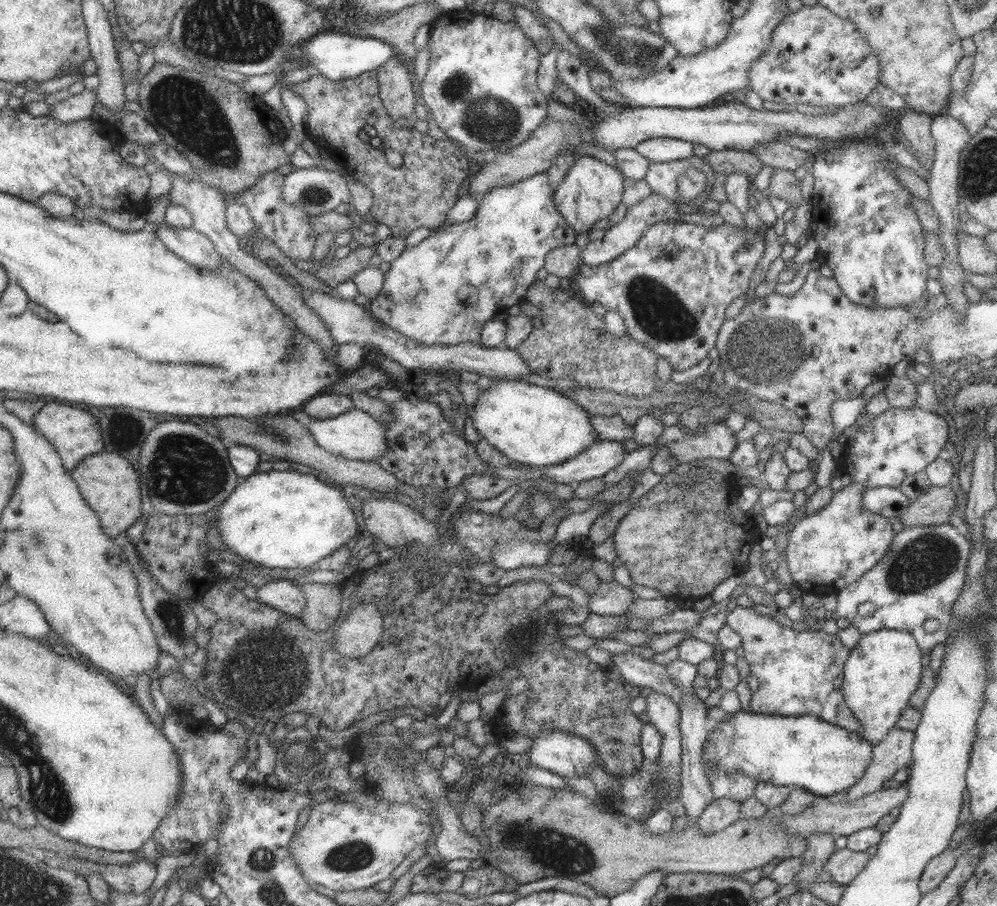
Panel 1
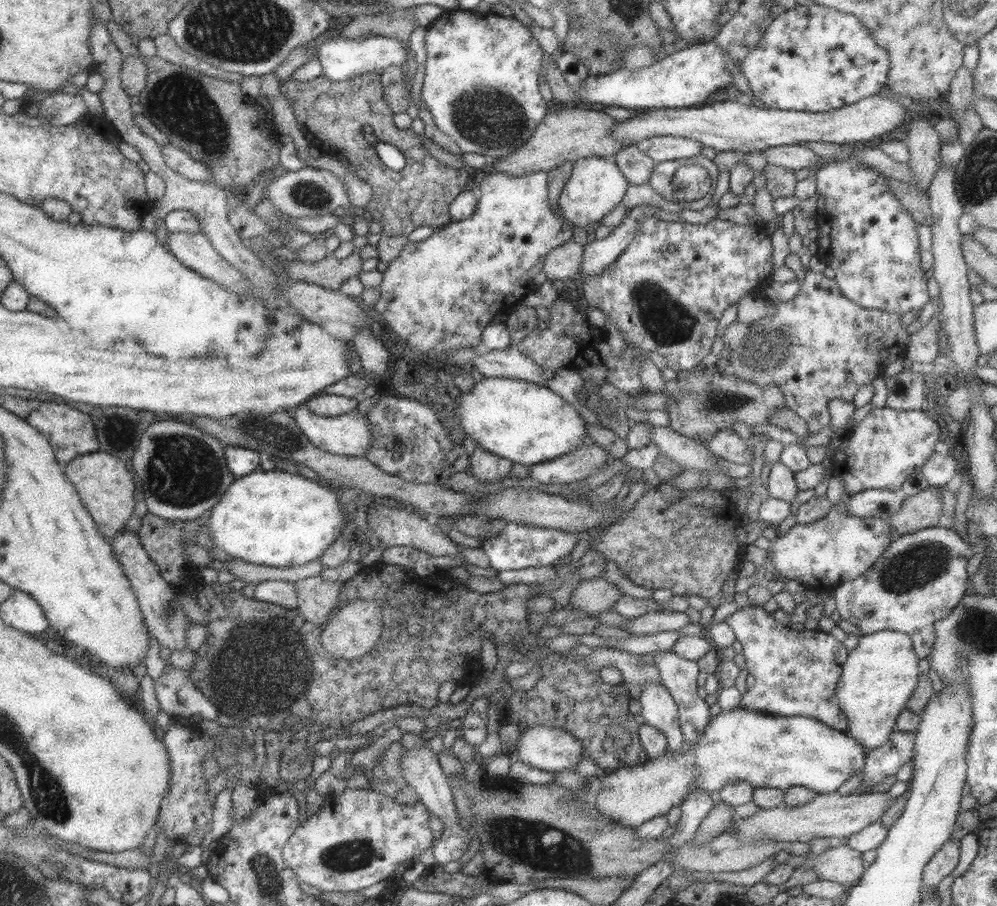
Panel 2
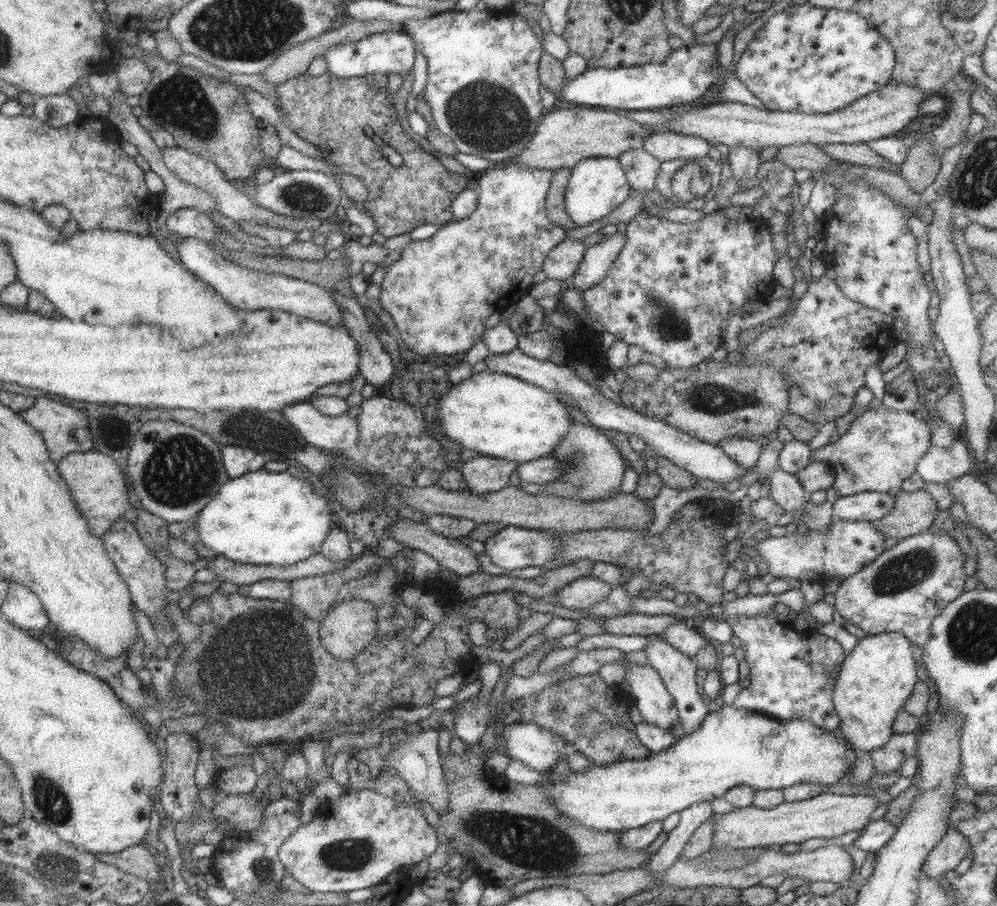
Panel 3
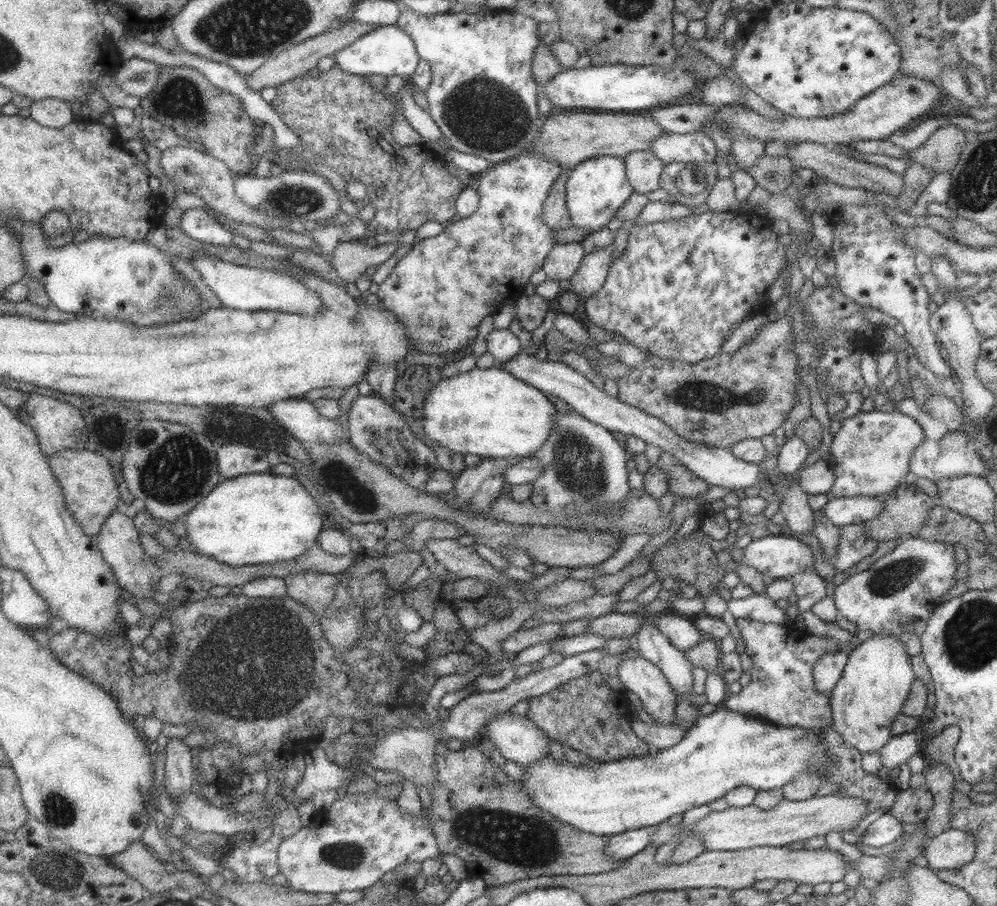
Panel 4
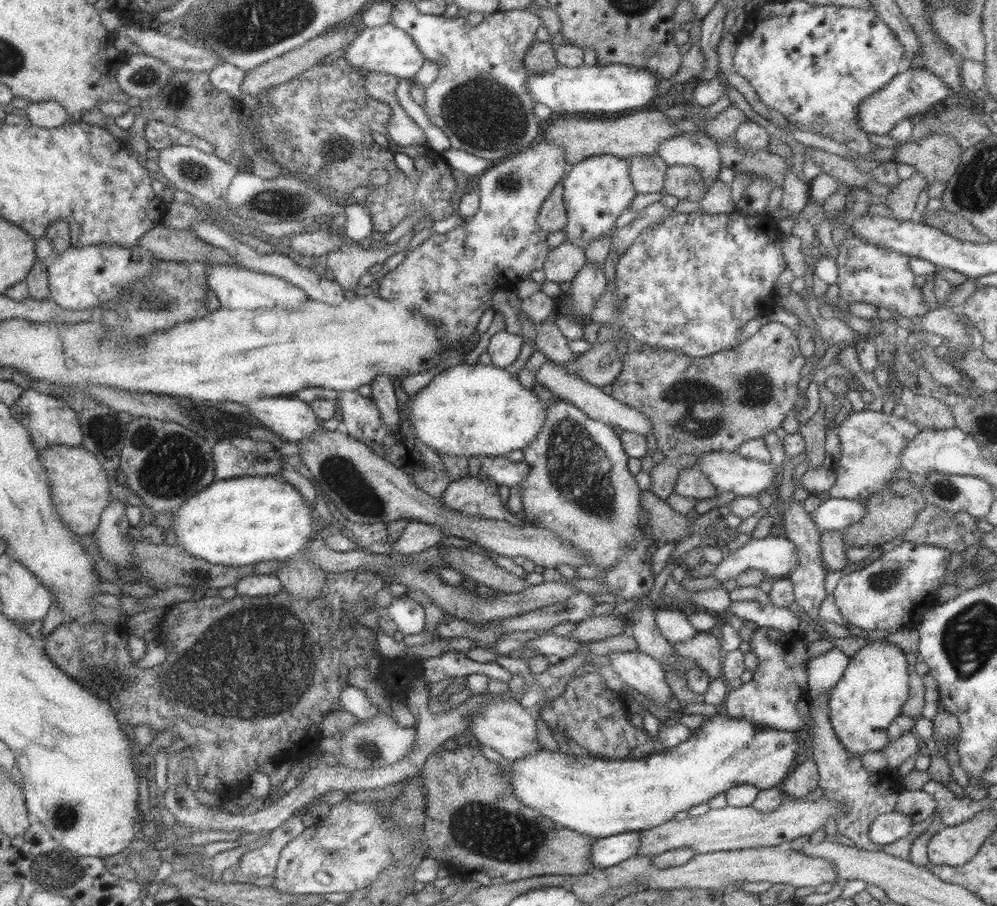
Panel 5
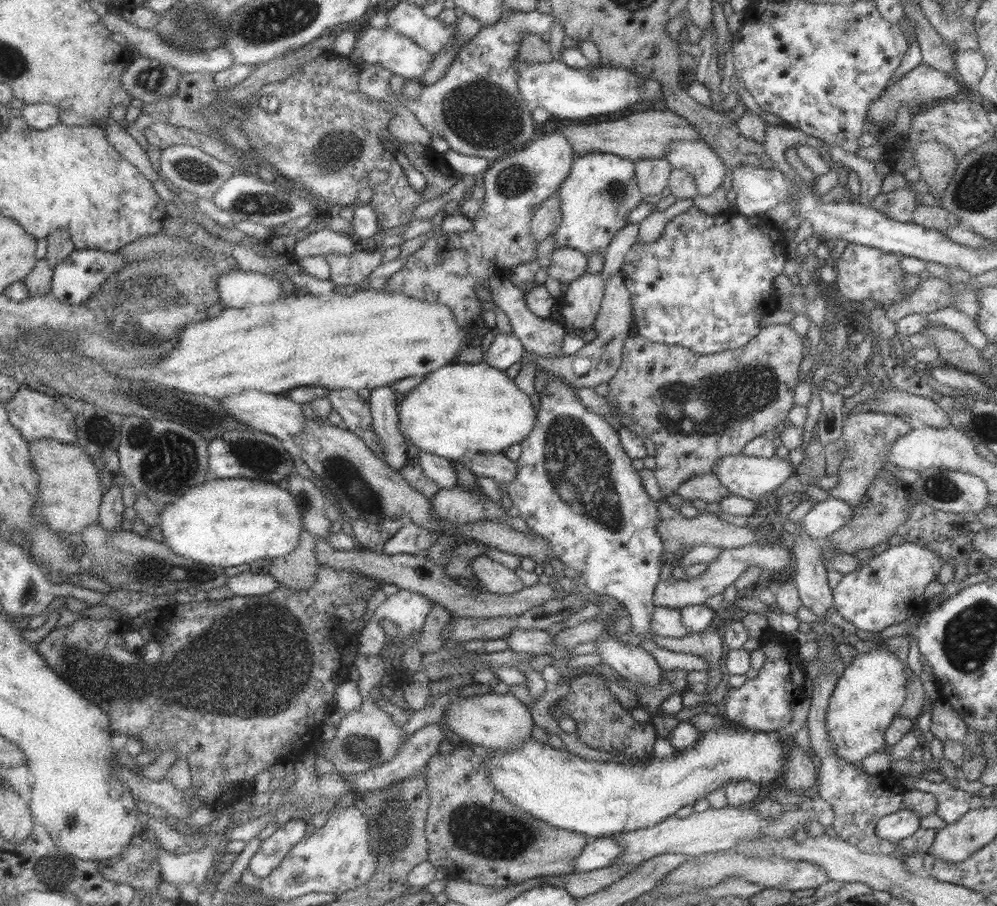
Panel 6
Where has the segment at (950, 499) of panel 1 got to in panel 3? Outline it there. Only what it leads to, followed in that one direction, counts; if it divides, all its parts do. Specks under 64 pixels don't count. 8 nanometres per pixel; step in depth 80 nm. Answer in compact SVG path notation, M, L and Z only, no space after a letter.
M926 488L905 492L899 490L893 496L893 510L883 518L873 521L875 530L883 538L901 540L928 531L937 513L935 500Z

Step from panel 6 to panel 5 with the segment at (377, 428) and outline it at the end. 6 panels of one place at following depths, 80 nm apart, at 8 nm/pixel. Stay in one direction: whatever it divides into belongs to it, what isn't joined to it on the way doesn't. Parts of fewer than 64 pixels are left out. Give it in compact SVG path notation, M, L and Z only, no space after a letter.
M377 375L369 382L371 389L370 397L377 405L382 421L390 428L396 437L397 424L399 423L399 411L395 400L395 388L393 387L392 376Z

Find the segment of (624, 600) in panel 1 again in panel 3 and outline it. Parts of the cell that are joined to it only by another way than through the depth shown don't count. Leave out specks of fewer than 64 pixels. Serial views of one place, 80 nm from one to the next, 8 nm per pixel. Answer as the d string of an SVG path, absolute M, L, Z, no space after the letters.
M582 577L571 581L555 594L558 594L561 606L573 610L584 610L590 608L590 604L605 598L610 588L597 578Z

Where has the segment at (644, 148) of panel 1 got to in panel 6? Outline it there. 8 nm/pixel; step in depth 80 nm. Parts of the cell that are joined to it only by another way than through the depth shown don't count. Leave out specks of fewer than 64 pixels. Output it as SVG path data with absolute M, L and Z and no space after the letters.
M701 138L669 143L663 159L672 169L687 172L701 196L713 193L727 172L714 150Z

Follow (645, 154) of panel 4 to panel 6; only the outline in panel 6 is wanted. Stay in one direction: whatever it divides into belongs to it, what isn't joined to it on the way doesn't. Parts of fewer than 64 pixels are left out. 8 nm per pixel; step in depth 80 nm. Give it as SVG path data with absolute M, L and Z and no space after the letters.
M662 158L633 161L635 182L645 196L659 194L667 184L671 166Z

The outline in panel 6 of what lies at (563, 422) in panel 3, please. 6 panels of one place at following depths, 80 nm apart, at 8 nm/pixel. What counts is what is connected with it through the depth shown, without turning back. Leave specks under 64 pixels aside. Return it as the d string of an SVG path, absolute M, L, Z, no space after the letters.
M483 360L476 364L447 364L447 366L441 366L437 372L427 374L425 380L423 380L417 388L413 388L407 396L403 395L403 399L401 400L401 403L399 403L397 410L400 433L404 436L404 439L409 438L411 443L413 443L413 446L417 446L419 451L423 451L426 457L443 457L444 459L451 460L451 462L455 461L463 463L475 476L492 478L496 484L499 482L509 483L515 478L516 470L518 469L517 463L505 457L503 452L506 448L509 448L511 444L520 444L524 438L527 438L527 435L534 427L538 411L536 401L532 400L528 394L521 392L521 389L515 386L514 380L505 375L504 370L489 366Z

